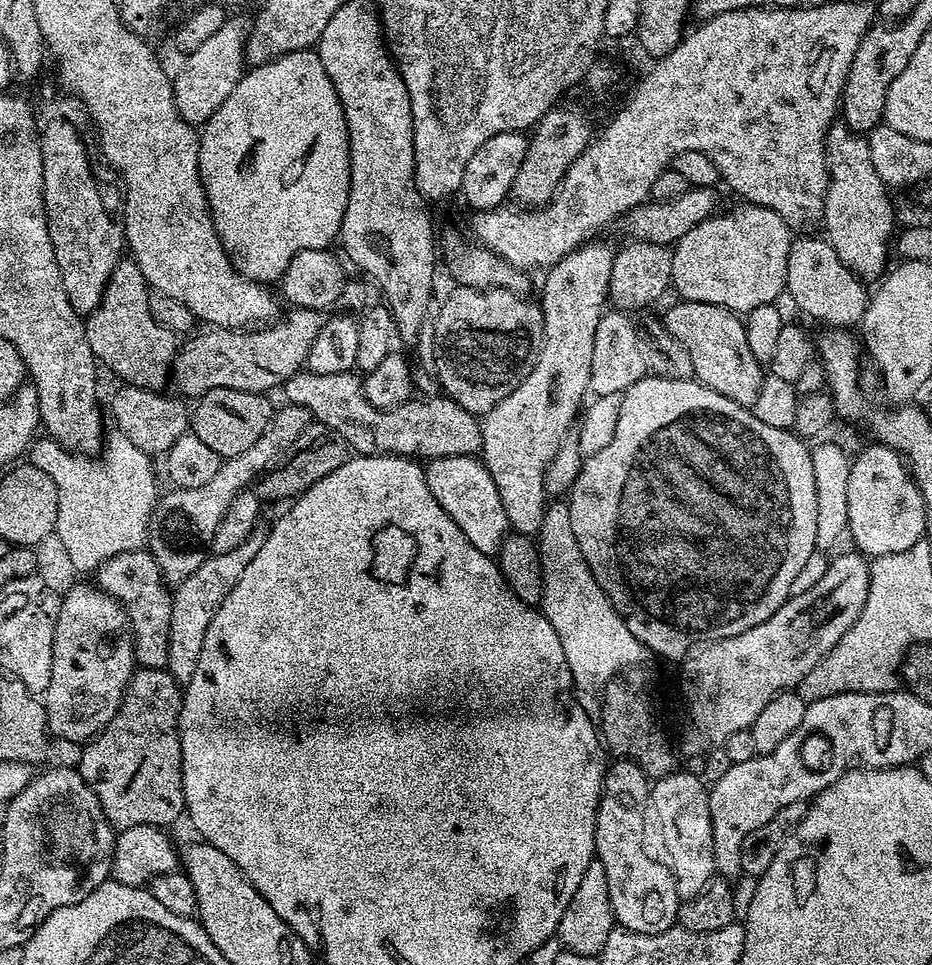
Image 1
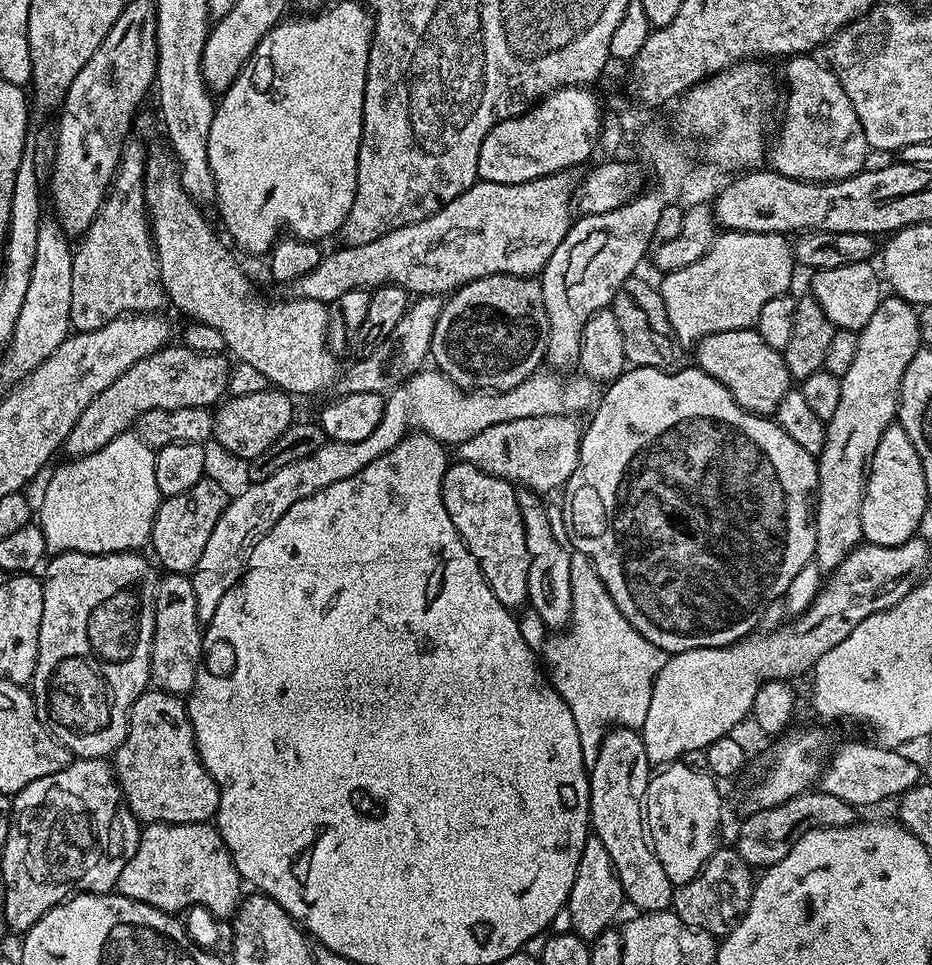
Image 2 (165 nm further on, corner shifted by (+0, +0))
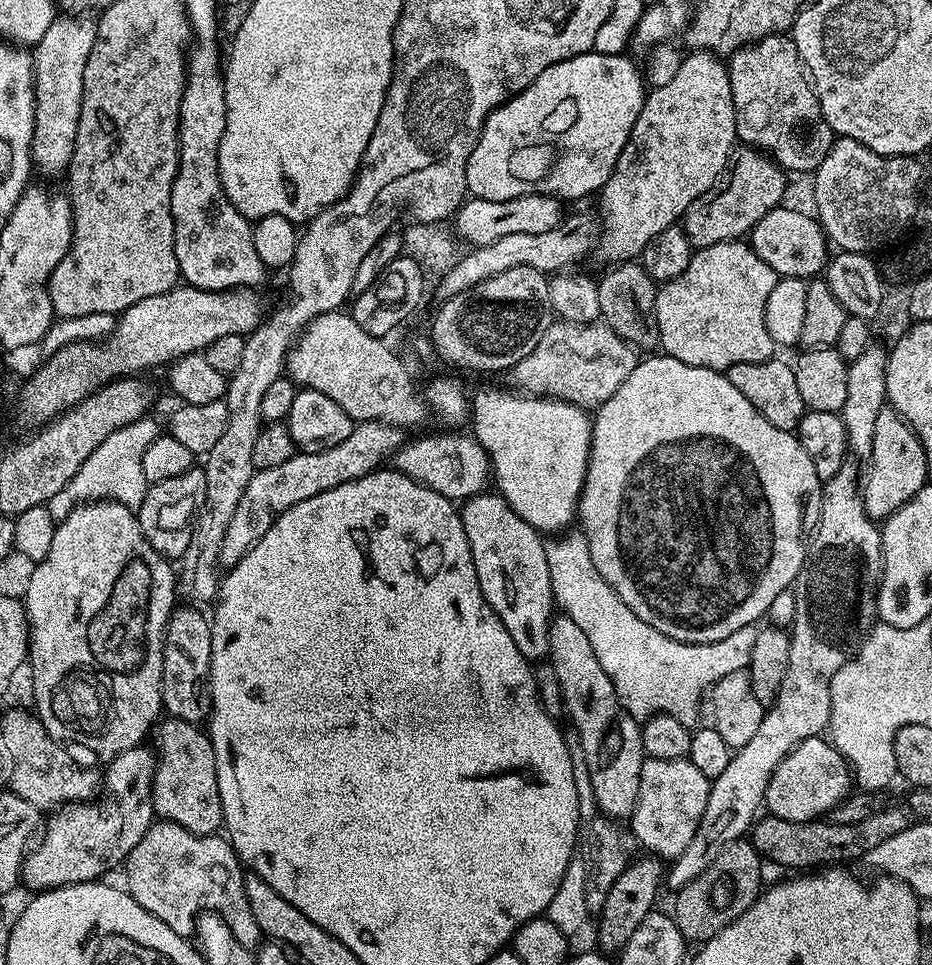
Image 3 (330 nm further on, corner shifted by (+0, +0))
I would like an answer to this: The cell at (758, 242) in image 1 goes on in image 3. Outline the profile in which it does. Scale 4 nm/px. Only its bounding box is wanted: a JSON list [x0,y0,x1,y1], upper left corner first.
[656,239,777,370]

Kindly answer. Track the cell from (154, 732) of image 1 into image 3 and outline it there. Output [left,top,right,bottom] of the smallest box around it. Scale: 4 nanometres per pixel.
[152,718,224,836]

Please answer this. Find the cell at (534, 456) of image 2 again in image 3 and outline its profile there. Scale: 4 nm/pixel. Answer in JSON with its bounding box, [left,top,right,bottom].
[394,430,490,502]

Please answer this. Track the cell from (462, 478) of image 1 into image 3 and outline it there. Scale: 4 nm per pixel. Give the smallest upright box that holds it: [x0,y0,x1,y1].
[459,490,554,662]

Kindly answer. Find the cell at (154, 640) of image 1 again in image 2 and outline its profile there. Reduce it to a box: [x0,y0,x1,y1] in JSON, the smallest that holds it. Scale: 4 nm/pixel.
[151,572,204,697]

